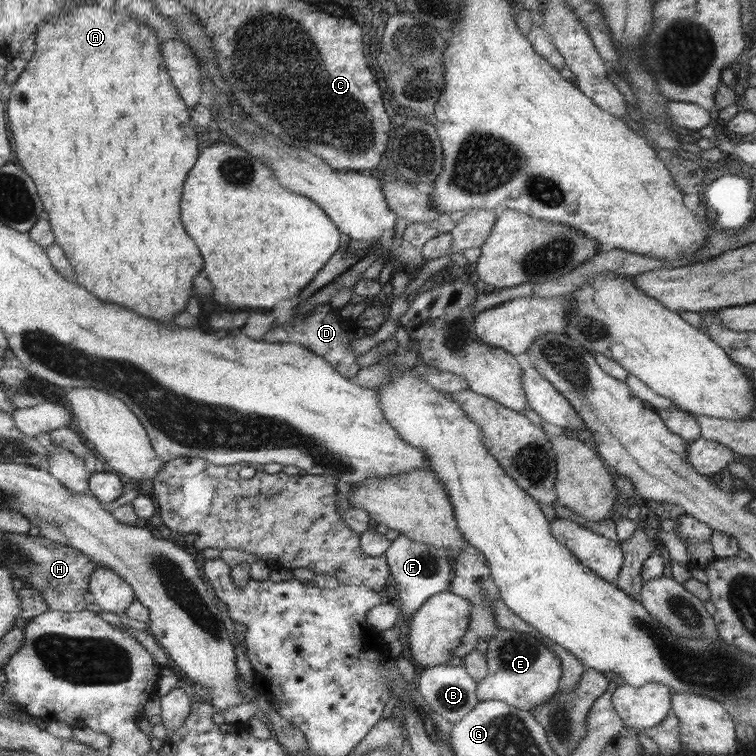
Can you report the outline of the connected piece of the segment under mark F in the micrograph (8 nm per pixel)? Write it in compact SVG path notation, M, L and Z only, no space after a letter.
M399 534L390 543L384 556L391 572L391 582L398 590L401 617L411 617L430 597L445 591L447 586L451 586L449 583L451 566L449 566L445 548L417 544L413 542L413 539Z

